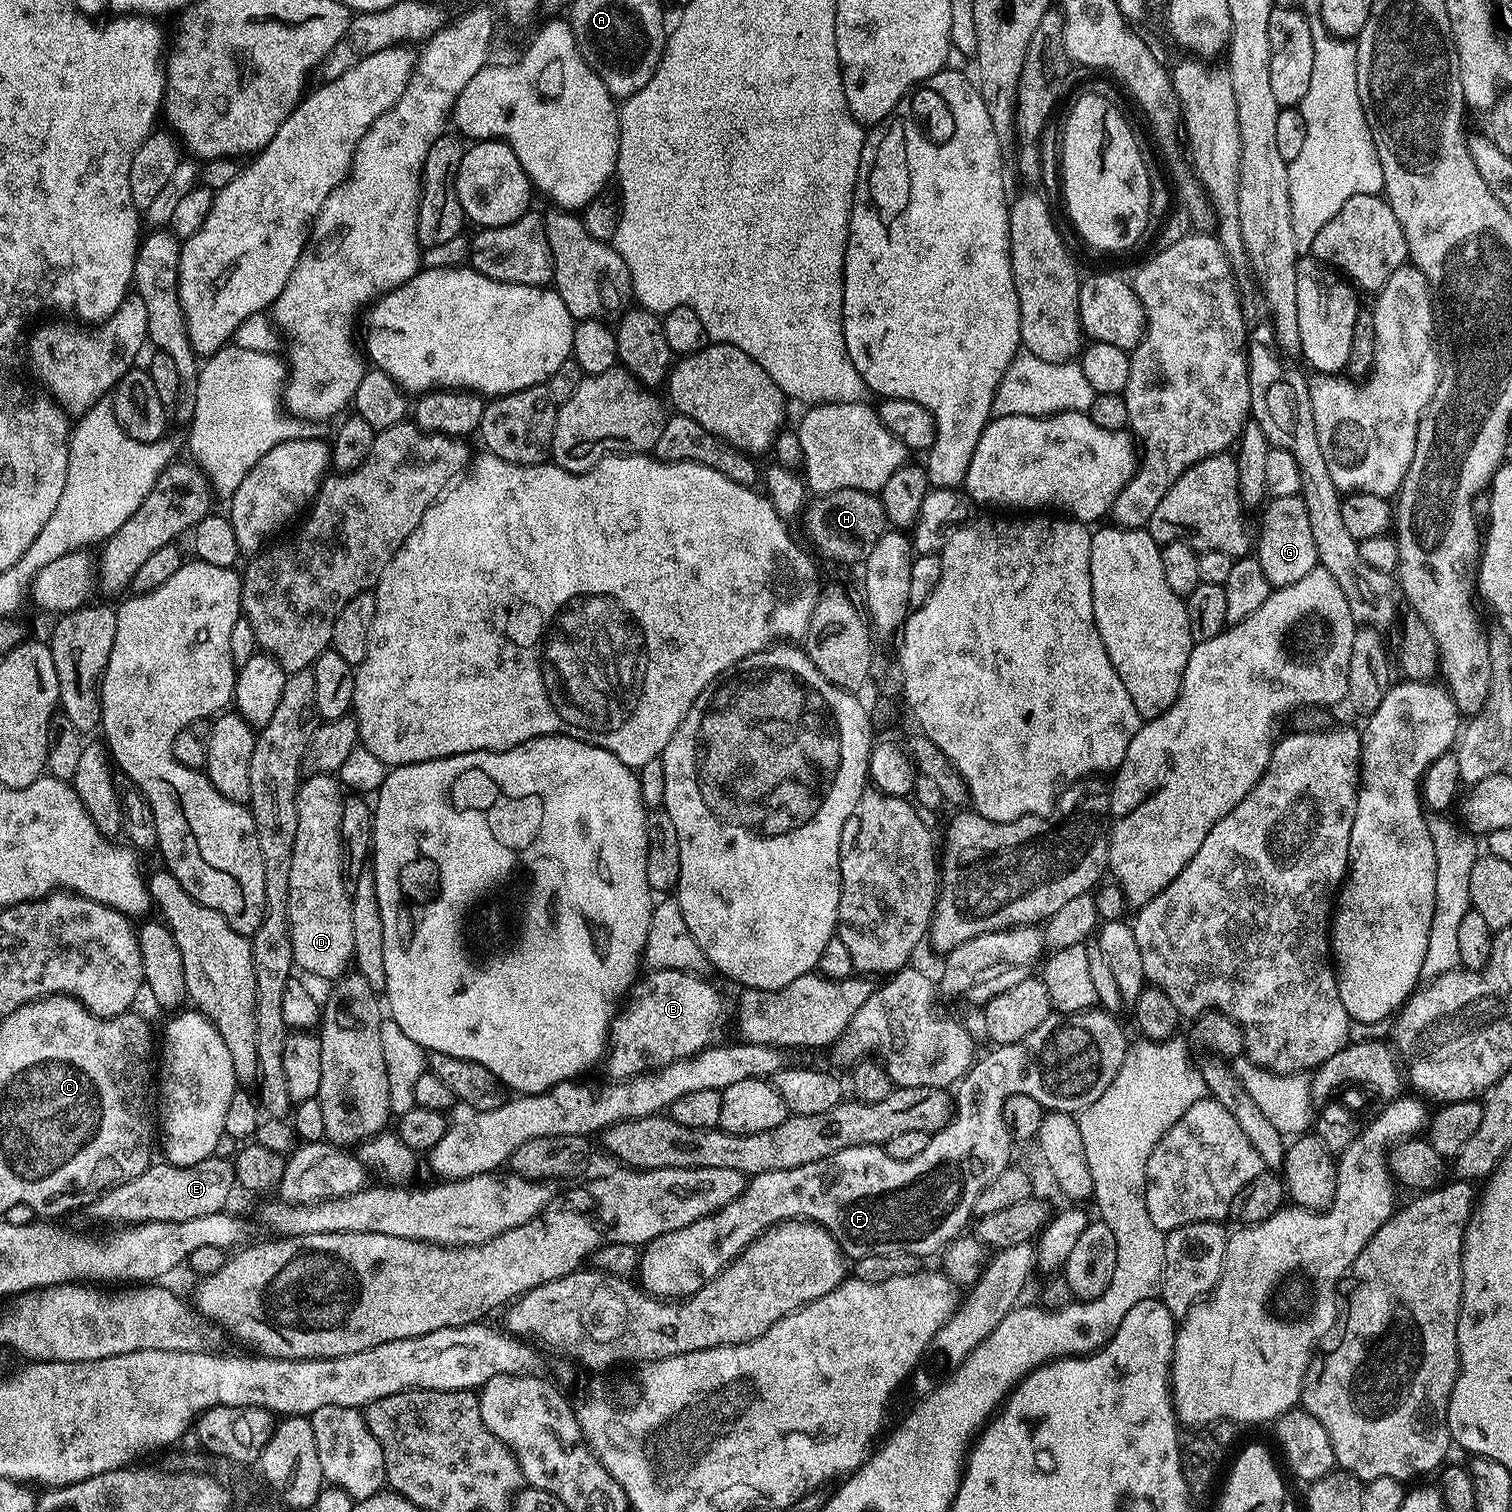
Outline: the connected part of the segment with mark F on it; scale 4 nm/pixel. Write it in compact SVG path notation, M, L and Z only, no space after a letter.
M1103 1010L1053 1014L1046 1018L1046 1022L1042 1022L1042 1026L1038 1026L1038 1030L1030 1030L1030 1034L1026 1034L1026 1038L1022 1038L1013 1044L1002 1044L993 1047L991 1049L993 1052L989 1056L981 1055L973 1063L972 1067L969 1068L963 1080L955 1085L954 1115L950 1123L941 1132L931 1133L926 1142L926 1150L922 1150L922 1154L918 1154L915 1158L906 1158L906 1162L898 1162L898 1158L890 1158L890 1154L886 1154L883 1147L875 1144L863 1144L862 1146L847 1148L846 1150L838 1150L838 1154L830 1154L830 1158L822 1158L820 1161L810 1162L808 1165L798 1166L794 1169L770 1170L768 1173L753 1175L747 1181L743 1194L738 1198L734 1198L734 1202L722 1206L714 1214L698 1218L698 1222L690 1222L690 1226L682 1226L682 1230L670 1230L670 1234L662 1234L658 1238L654 1238L649 1244L643 1245L642 1251L638 1256L639 1287L647 1292L648 1295L657 1298L687 1298L693 1296L698 1290L702 1290L702 1286L710 1283L727 1264L732 1263L744 1251L744 1247L751 1240L761 1236L768 1228L780 1223L781 1220L810 1220L822 1225L835 1238L845 1257L851 1258L853 1261L863 1256L869 1256L870 1254L894 1254L895 1252L901 1252L902 1254L927 1258L931 1252L937 1251L936 1253L939 1253L941 1249L951 1244L957 1236L961 1235L967 1229L964 1227L967 1226L968 1219L970 1219L970 1224L974 1216L974 1198L978 1198L980 1191L998 1174L1002 1174L1002 1170L1006 1170L1010 1166L1011 1160L1008 1159L1012 1156L1014 1141L1011 1134L1006 1130L1006 1122L1002 1122L1002 1106L1006 1102L1006 1098L1010 1098L1014 1094L1026 1094L1026 1098L1034 1098L1034 1102L1038 1102L1045 1110L1071 1114L1078 1114L1086 1106L1090 1106L1090 1102L1095 1102L1098 1098L1102 1098L1102 1093L1106 1091L1106 1086L1110 1086L1110 1082L1114 1082L1114 1074L1118 1074L1118 1070L1122 1066L1122 1062L1126 1058L1130 1047L1130 1040L1124 1037L1124 1032L1120 1029L1120 1024L1116 1020L1118 1019L1113 1013Z

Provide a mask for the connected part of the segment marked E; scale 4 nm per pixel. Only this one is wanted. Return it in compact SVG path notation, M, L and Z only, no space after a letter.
M220 1154L206 1157L202 1162L194 1166L174 1166L167 1162L153 1162L148 1165L138 1178L130 1178L130 1182L114 1186L104 1193L99 1200L87 1205L86 1212L97 1216L100 1220L120 1220L123 1225L147 1224L149 1220L154 1222L186 1222L190 1218L206 1218L206 1214L214 1214L225 1207L232 1188L237 1187L236 1170L231 1159L223 1160Z

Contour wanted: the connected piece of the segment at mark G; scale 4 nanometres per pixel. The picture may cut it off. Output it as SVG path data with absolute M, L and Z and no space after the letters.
M1272 496L1260 514L1260 533L1254 536L1254 555L1273 589L1290 586L1318 567L1314 533L1310 531L1310 514L1306 514L1301 496Z

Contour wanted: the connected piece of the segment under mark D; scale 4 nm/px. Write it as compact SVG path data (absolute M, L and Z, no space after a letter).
M335 775L310 776L301 783L296 793L298 810L298 834L294 834L294 850L290 858L290 898L288 899L288 921L292 935L292 963L297 969L321 976L327 982L335 982L349 971L354 954L354 925L350 919L352 898L342 878L342 806L345 793Z

